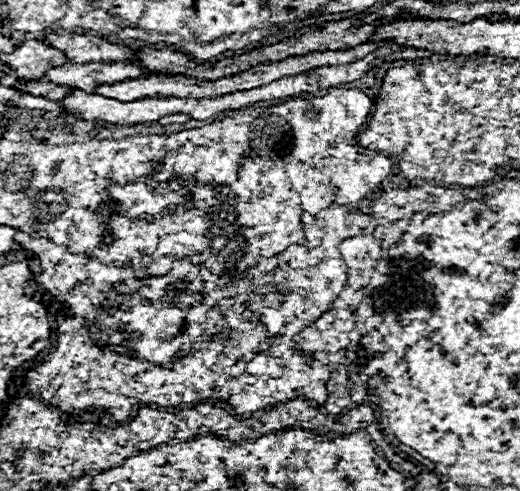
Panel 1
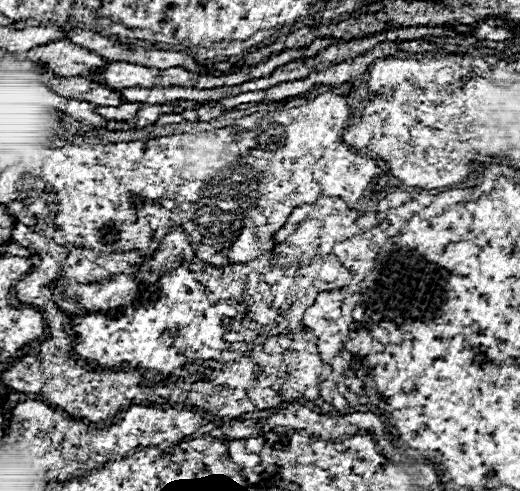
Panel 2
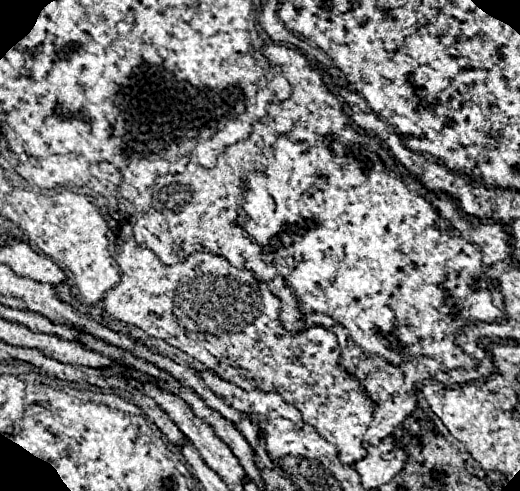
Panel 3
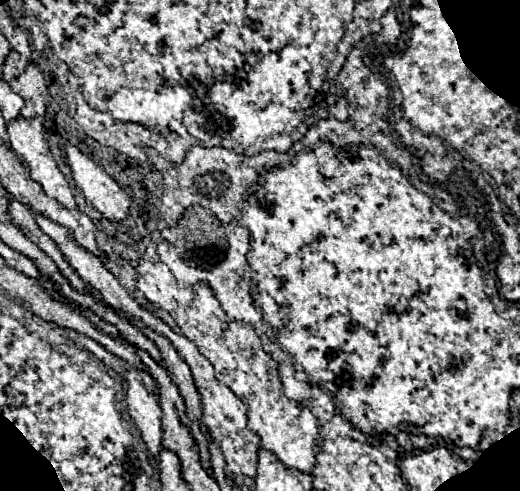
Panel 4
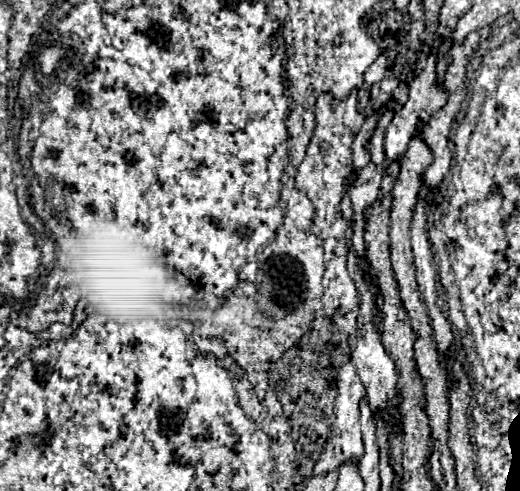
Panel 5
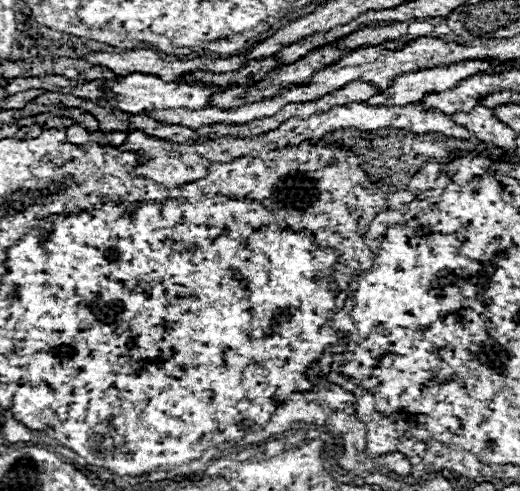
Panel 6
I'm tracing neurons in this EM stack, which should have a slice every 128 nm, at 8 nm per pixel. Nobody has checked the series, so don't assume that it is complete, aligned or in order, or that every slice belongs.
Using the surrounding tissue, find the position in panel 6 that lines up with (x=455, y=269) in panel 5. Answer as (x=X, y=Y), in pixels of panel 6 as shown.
(x=254, y=24)

